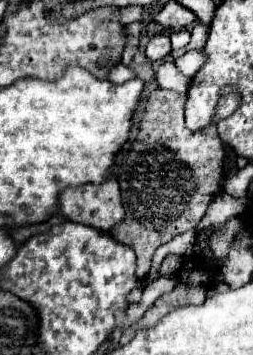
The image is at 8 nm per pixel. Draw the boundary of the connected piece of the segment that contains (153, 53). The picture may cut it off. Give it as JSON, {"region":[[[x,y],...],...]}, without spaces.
{"region":[[[155,35],[147,47],[145,47],[145,55],[149,61],[161,61],[171,53],[171,43],[167,35]]]}

